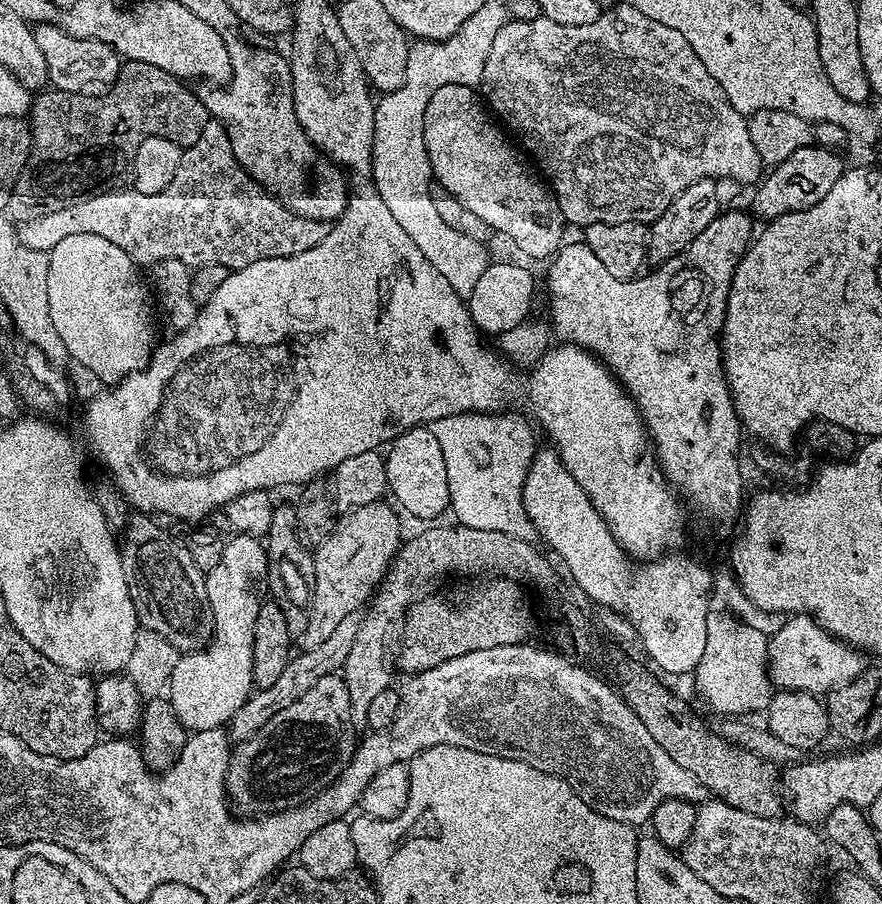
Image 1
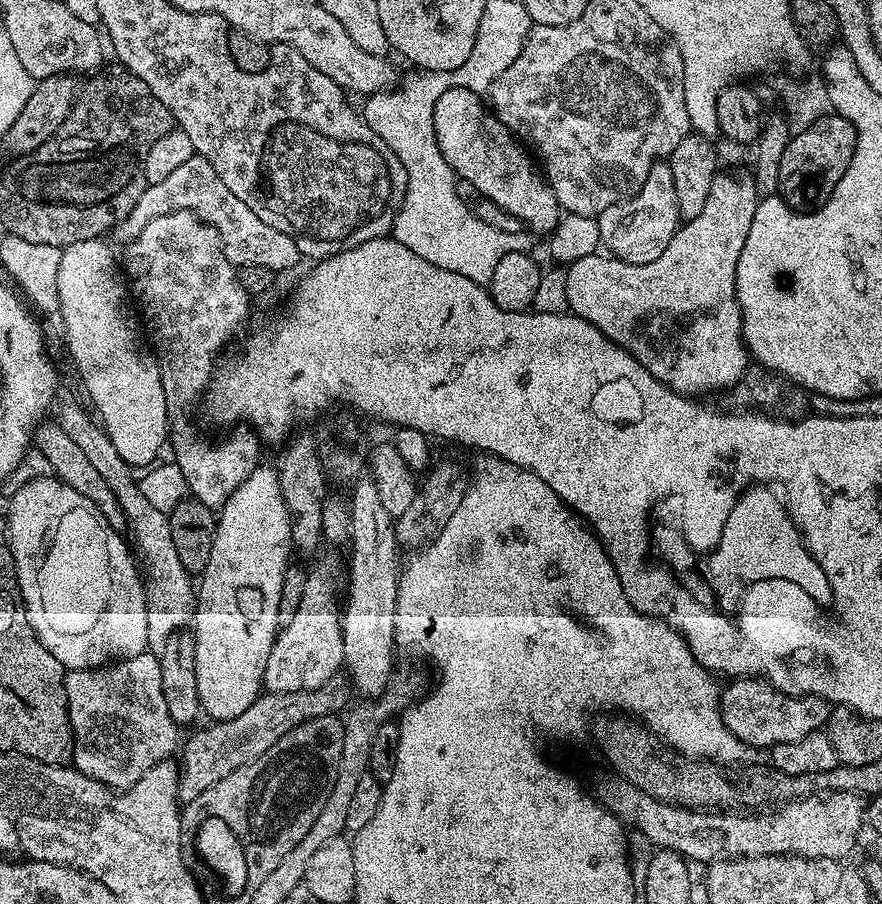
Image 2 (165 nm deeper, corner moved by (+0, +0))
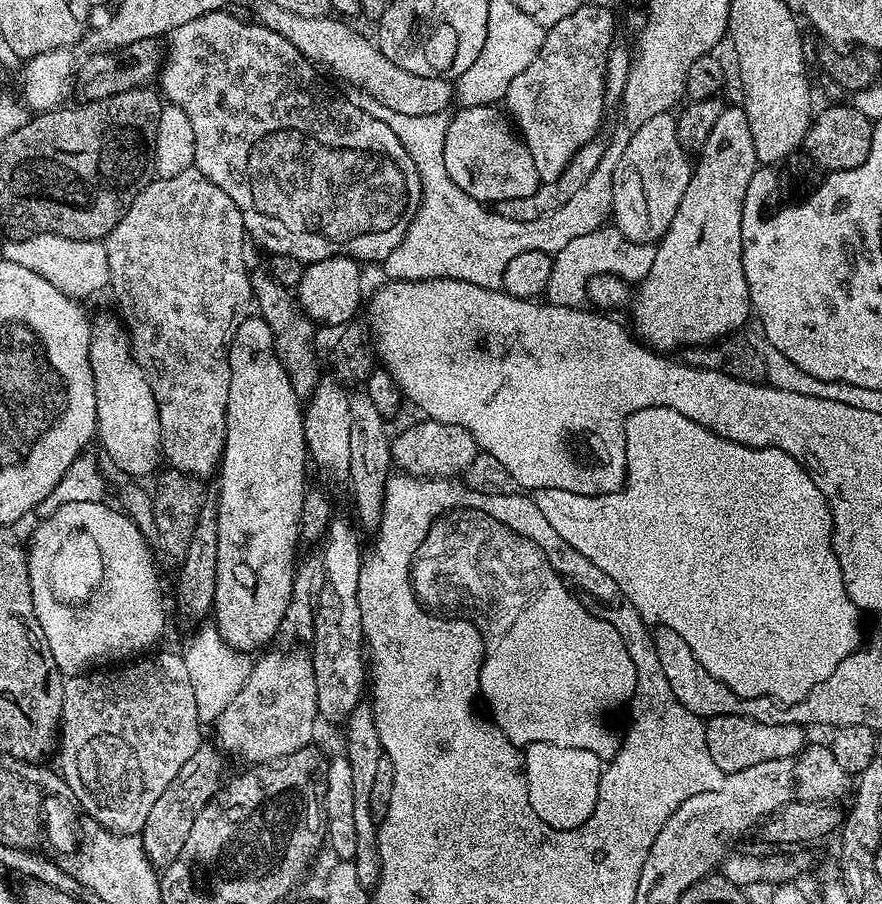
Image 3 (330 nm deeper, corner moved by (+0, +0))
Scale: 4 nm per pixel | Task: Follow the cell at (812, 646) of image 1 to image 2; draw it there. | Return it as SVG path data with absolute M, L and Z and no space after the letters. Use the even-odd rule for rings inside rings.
M739 678L735 687L724 697L724 717L735 728L737 739L759 750L771 750L778 744L789 744L802 739L806 734L823 729L828 723L829 715L829 705L824 705L815 694L785 695L763 678Z

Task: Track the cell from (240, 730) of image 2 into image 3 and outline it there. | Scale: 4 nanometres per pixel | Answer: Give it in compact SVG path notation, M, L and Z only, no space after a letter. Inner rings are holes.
M201 743L200 748L194 750L194 758L190 758L190 762L182 766L178 778L174 778L174 782L170 782L170 786L162 790L162 798L158 798L158 802L154 802L154 807L150 809L150 814L146 814L142 839L144 848L157 869L167 869L168 865L178 858L178 854L182 854L182 846L186 846L186 838L190 838L194 820L217 795L221 787L220 775L224 772L223 758L225 759L221 749L215 743Z

